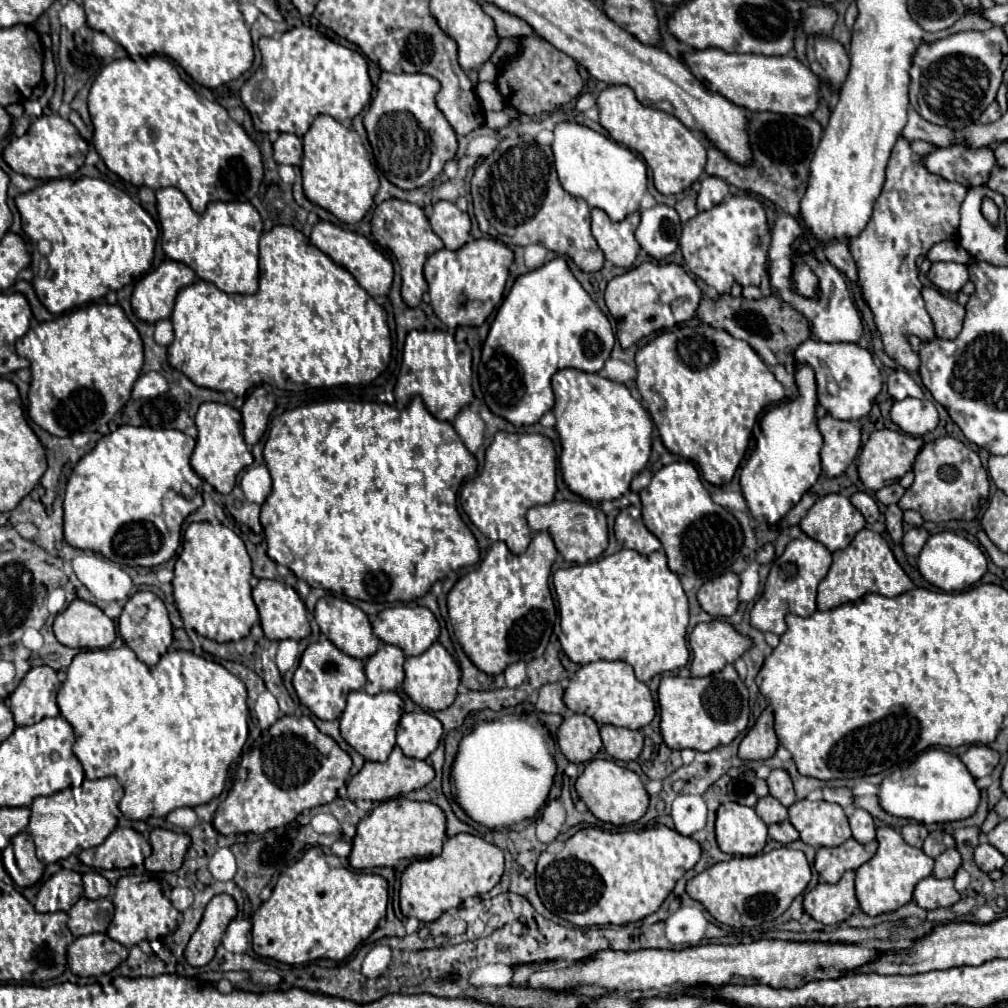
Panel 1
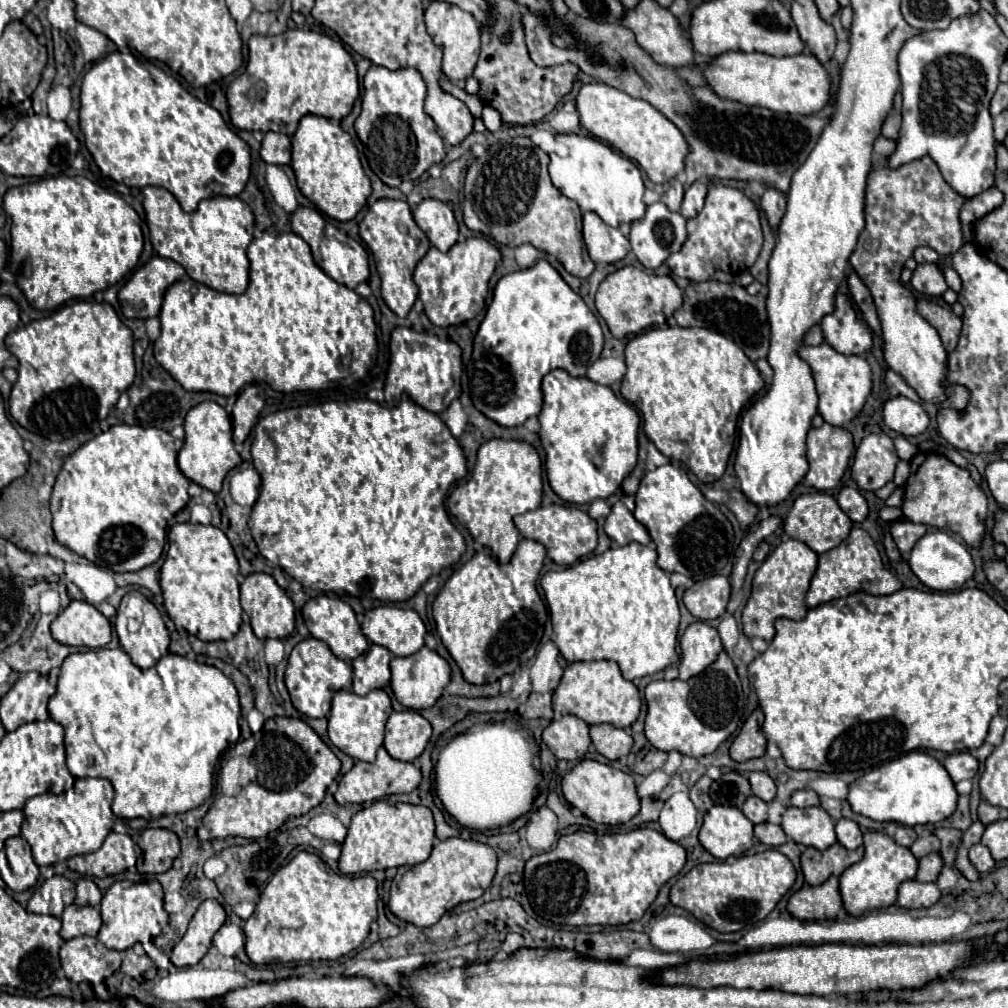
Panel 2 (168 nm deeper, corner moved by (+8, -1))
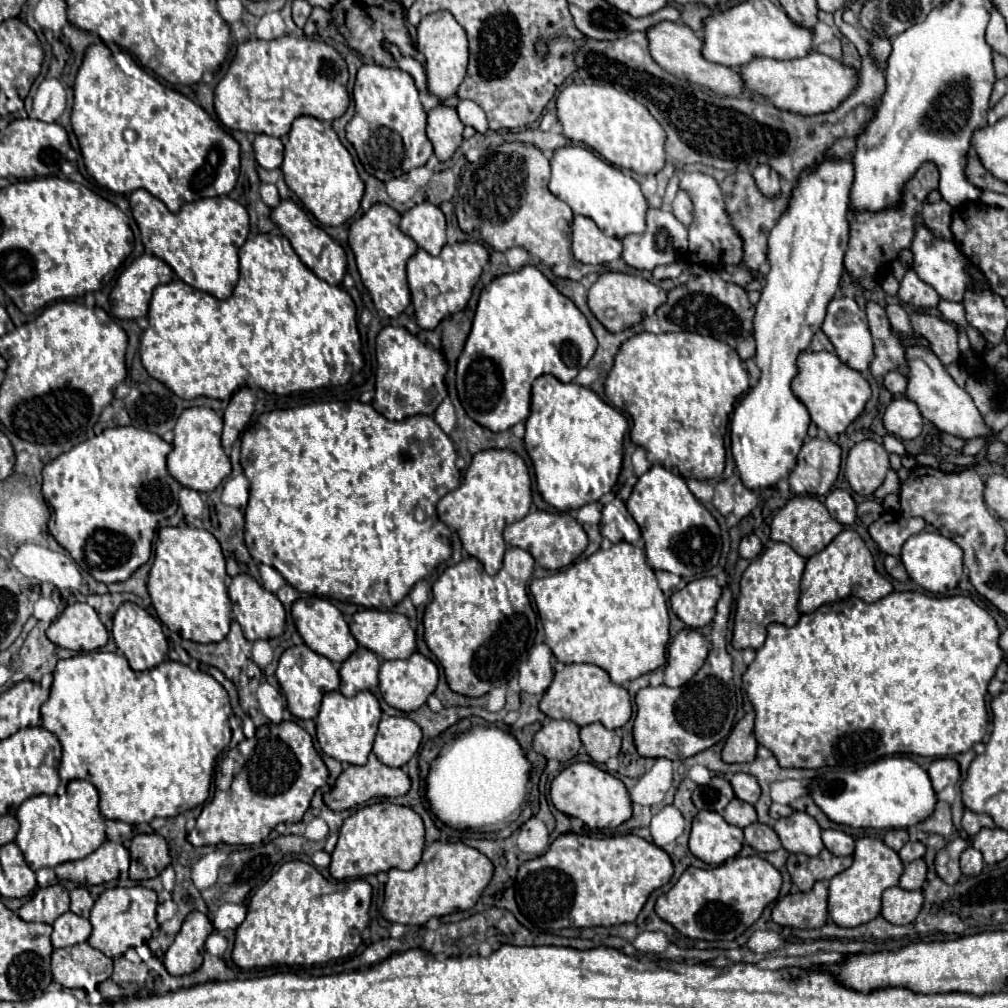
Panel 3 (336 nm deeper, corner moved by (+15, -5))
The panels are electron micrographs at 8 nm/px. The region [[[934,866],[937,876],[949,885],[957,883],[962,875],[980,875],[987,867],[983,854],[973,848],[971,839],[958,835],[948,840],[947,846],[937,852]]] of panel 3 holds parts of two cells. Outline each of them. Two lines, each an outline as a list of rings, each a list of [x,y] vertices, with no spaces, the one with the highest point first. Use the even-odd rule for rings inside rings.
[[[954,836],[948,840],[947,846],[937,852],[934,860],[934,866],[937,876],[945,883],[953,885],[962,877],[960,868],[960,857],[967,847],[971,846],[969,837]]]
[[[971,845],[965,849],[960,857],[960,868],[962,875],[976,876],[980,875],[987,865],[983,860],[983,854],[973,848]]]

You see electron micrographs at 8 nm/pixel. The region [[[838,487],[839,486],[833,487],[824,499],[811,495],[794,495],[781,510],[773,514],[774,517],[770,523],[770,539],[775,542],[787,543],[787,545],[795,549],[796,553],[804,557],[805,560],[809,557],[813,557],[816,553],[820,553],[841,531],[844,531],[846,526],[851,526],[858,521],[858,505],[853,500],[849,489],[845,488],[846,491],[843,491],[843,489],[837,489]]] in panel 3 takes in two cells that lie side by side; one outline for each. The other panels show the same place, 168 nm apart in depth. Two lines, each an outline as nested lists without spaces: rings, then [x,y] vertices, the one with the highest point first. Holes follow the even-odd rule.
[[[839,486],[833,487],[832,490],[824,497],[826,509],[831,514],[833,519],[841,522],[844,527],[851,526],[858,521],[857,507],[858,505],[853,500],[849,489],[837,489]]]
[[[794,495],[781,510],[773,515],[770,523],[770,539],[775,542],[787,543],[805,560],[820,553],[845,529],[841,522],[831,517],[824,500],[811,495]]]

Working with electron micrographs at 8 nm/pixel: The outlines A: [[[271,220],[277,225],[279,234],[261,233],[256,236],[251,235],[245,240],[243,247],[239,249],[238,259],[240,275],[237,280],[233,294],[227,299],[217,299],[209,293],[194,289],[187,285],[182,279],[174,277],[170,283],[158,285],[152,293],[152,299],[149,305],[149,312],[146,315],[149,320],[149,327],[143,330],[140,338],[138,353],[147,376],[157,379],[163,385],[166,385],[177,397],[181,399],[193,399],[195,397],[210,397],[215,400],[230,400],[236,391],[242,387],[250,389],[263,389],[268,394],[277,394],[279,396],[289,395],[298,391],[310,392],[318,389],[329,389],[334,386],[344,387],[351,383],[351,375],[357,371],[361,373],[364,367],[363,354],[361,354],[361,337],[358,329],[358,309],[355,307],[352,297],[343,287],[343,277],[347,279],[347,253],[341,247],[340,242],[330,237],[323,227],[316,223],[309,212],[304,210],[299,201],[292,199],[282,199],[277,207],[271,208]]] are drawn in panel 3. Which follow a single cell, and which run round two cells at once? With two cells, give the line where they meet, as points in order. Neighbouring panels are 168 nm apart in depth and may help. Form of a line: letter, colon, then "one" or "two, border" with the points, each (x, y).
A: two, border (279, 234), (281, 233), (287, 239), (300, 260), (320, 278), (331, 284), (342, 286)

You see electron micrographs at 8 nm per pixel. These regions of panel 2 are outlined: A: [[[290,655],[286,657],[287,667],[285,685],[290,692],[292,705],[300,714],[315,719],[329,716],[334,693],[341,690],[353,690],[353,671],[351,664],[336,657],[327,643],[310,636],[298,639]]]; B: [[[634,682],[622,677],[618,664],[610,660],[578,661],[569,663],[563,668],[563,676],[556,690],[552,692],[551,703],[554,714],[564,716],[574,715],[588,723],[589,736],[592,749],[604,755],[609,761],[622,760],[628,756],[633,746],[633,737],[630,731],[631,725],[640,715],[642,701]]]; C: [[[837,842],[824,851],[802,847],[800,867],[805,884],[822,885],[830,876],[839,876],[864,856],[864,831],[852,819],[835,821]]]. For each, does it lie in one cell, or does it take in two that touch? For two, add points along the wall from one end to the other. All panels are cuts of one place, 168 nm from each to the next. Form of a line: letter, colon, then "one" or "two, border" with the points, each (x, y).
A: one
B: two, border (589, 726), (594, 723), (608, 722), (628, 729)
C: two, border (836, 842), (849, 849), (862, 846)

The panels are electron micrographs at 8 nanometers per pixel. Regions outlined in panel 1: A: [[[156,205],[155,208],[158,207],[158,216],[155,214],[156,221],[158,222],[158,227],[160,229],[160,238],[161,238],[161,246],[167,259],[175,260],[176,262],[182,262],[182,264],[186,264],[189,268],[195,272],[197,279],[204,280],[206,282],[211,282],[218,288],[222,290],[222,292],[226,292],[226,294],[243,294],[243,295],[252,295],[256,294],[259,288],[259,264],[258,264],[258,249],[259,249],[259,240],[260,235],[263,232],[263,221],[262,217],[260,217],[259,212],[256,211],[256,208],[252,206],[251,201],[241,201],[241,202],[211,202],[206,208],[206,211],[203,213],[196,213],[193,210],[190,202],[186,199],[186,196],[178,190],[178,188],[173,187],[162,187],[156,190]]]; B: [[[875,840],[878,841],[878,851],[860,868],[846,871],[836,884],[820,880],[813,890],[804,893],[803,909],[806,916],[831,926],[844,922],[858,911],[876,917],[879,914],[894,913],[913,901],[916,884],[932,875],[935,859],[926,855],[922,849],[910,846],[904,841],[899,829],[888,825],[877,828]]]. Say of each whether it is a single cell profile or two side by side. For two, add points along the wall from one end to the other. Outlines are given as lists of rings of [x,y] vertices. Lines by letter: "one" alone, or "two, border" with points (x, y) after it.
A: one
B: two, border (855, 871), (855, 898), (860, 910)

